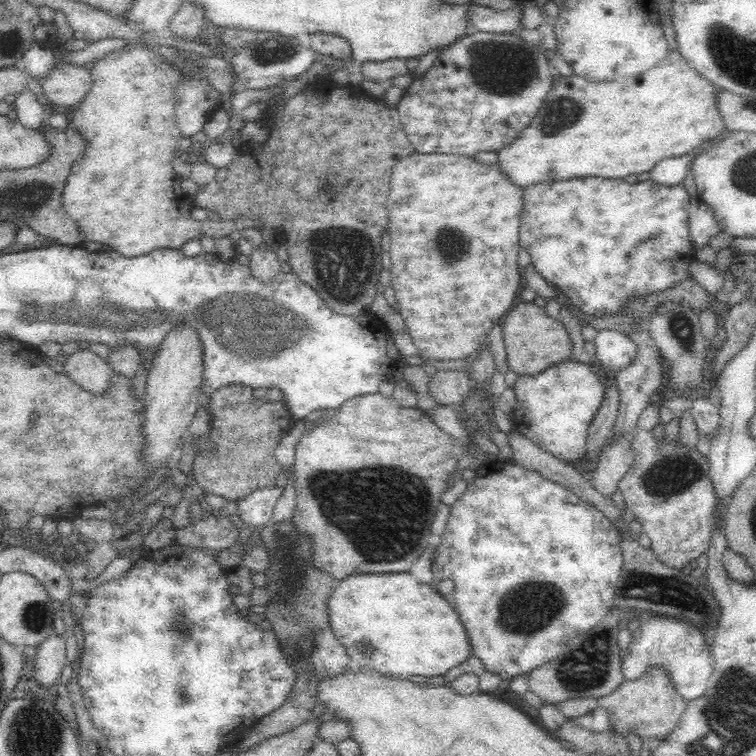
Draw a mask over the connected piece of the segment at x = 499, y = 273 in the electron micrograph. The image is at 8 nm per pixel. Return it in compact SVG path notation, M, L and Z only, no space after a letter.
M412 153L396 162L392 168L390 180L390 191L387 196L386 210L389 214L389 234L391 236L390 257L392 265L391 287L395 290L397 298L396 307L404 319L405 326L411 335L421 356L433 358L434 360L460 360L468 358L473 352L480 348L480 344L488 338L488 332L496 324L500 324L508 310L515 305L519 299L521 286L524 284L523 270L518 267L520 253L520 216L524 206L522 187L512 183L512 179L502 171L502 167L495 164L479 164L474 157L460 156L455 154L424 154Z

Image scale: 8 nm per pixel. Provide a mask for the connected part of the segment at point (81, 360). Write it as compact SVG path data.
M77 349L63 362L67 378L90 392L103 392L109 385L113 372L110 365L90 349Z

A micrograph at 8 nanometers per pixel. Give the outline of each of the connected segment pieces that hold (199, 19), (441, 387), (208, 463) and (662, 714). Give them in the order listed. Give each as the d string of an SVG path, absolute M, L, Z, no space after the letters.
M186 1L169 23L169 34L184 40L196 40L205 22L205 11L198 4Z
M439 370L436 371L428 384L428 393L439 405L462 405L472 394L469 371Z
M230 384L213 392L209 398L202 396L198 408L205 405L208 406L211 420L204 435L210 437L217 452L214 455L196 454L193 474L201 489L238 502L256 490L272 488L282 470L275 461L276 446L296 423L286 401L256 399L250 387Z
M652 668L638 680L624 681L612 694L597 700L597 706L608 713L608 731L620 737L638 735L641 739L664 741L676 728L688 701L674 688L673 682L663 668Z

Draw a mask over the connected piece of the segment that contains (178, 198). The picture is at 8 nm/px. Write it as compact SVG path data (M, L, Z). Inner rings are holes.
M127 44L124 48L114 49L116 50L115 52L105 53L104 56L98 58L93 63L93 67L89 70L91 72L90 92L78 104L79 110L73 115L72 121L72 124L78 129L80 136L86 139L86 154L78 162L74 162L72 168L70 168L70 174L68 174L68 180L66 180L66 186L64 186L62 192L62 206L66 213L77 222L80 232L84 235L84 241L106 243L112 251L119 252L121 256L134 258L142 256L142 254L149 254L152 250L159 248L180 249L182 244L188 242L188 240L200 240L202 236L210 236L210 238L216 240L228 236L236 237L245 228L260 228L262 221L260 219L250 219L248 215L242 215L235 219L222 219L213 216L204 220L192 218L194 205L187 192L181 186L178 186L179 180L173 169L175 150L178 141L182 138L181 132L178 129L178 123L176 123L176 117L174 117L174 108L176 108L177 100L173 96L173 88L181 79L181 73L176 67L172 67L166 61L161 60L157 52L151 48Z

